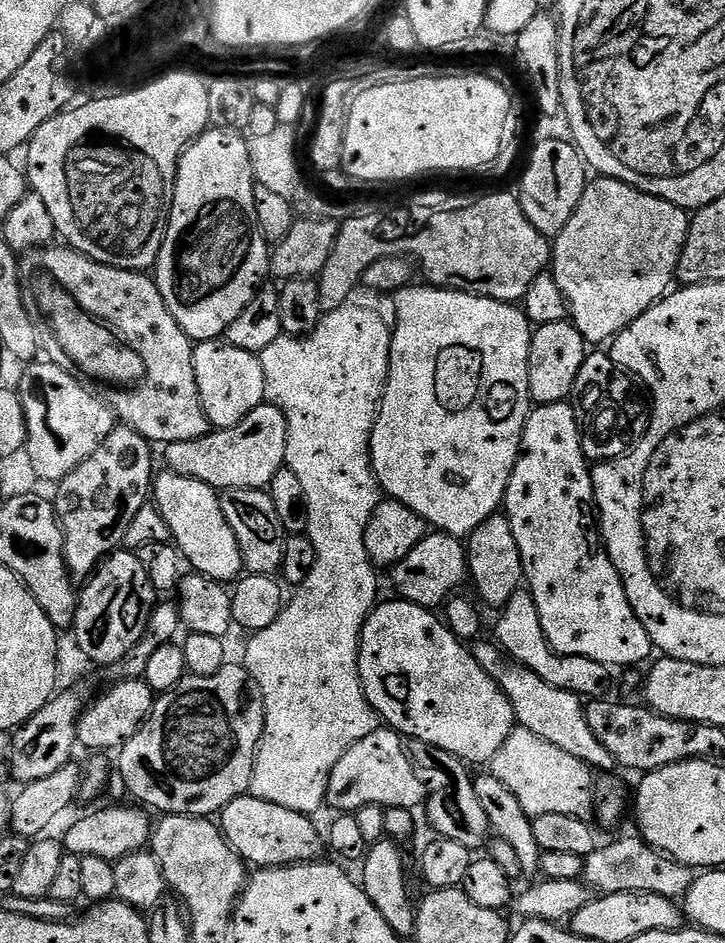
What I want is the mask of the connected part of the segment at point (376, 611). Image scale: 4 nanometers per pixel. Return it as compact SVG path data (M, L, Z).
M391 598L377 603L366 618L360 635L358 670L362 690L370 706L387 727L408 740L421 740L457 756L469 766L487 765L502 750L506 738L517 727L514 710L506 694L478 666L471 651L462 643L437 613L430 608L411 604L409 600Z

